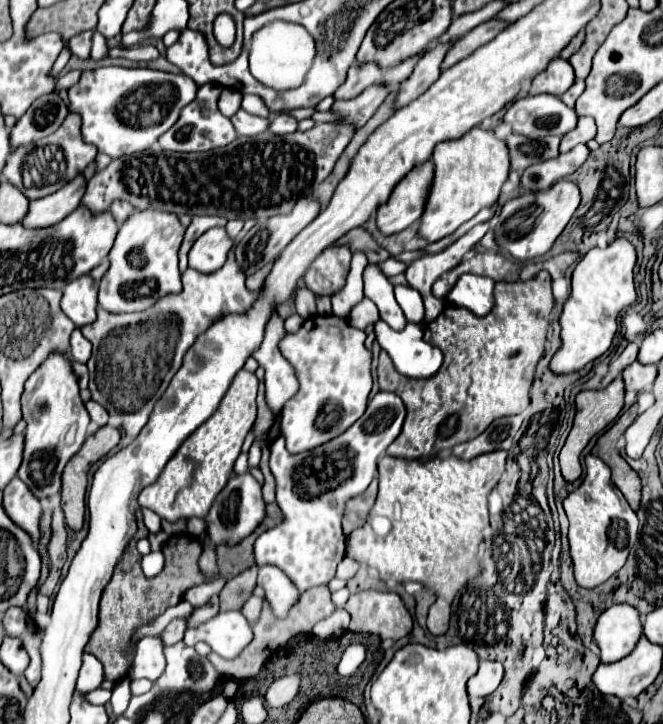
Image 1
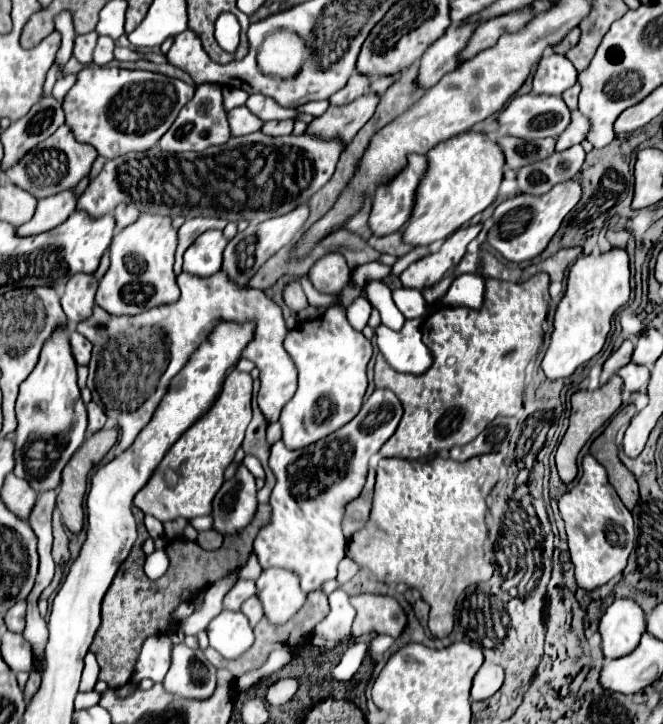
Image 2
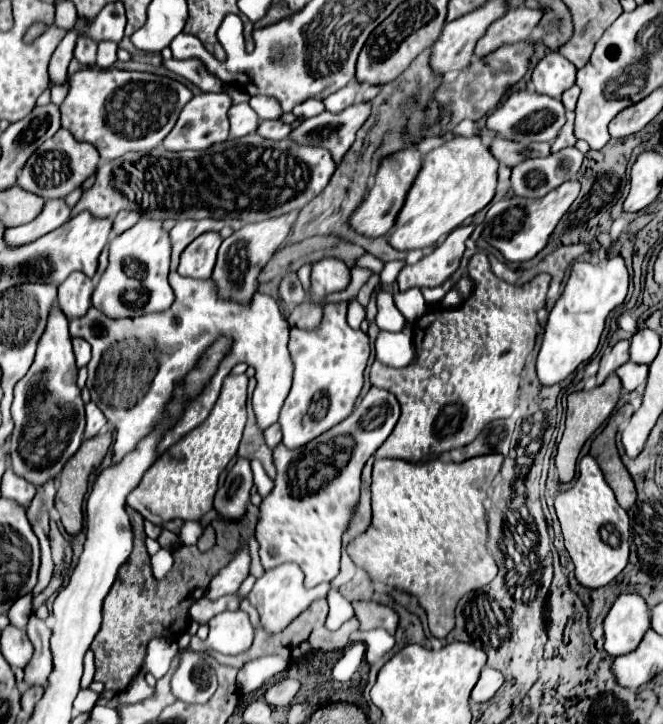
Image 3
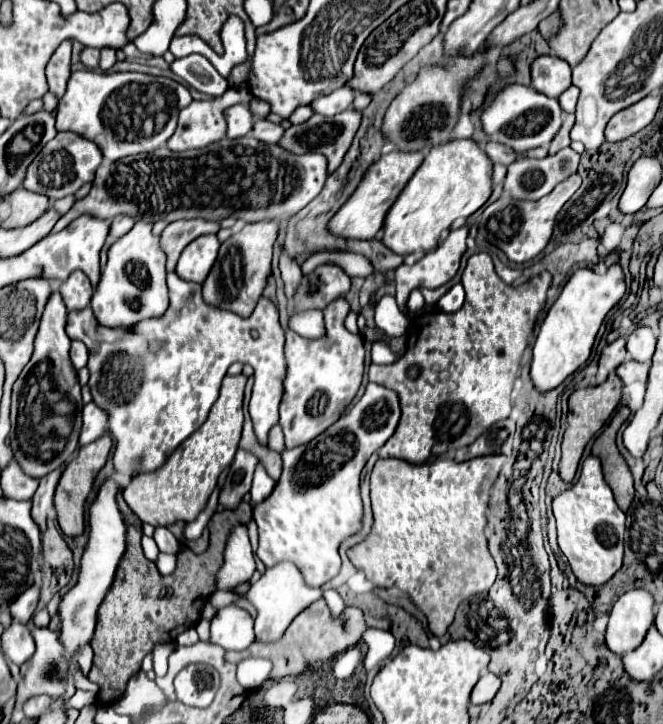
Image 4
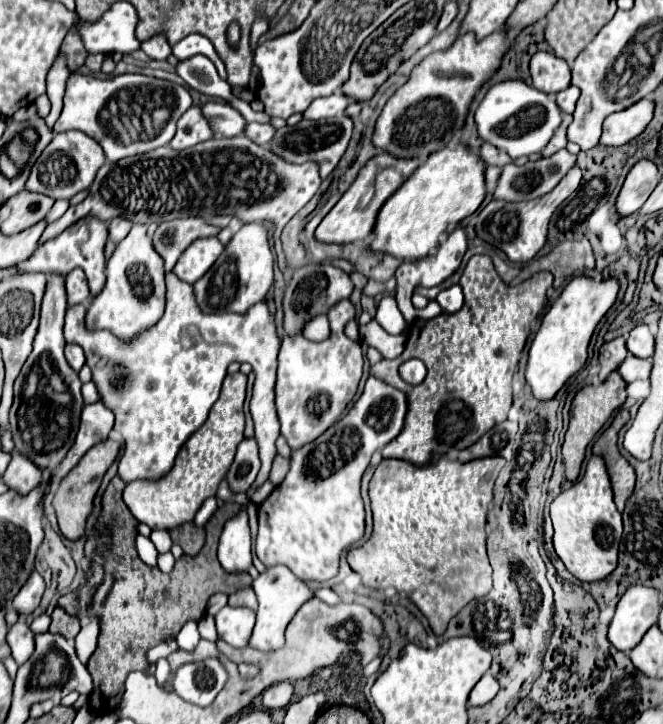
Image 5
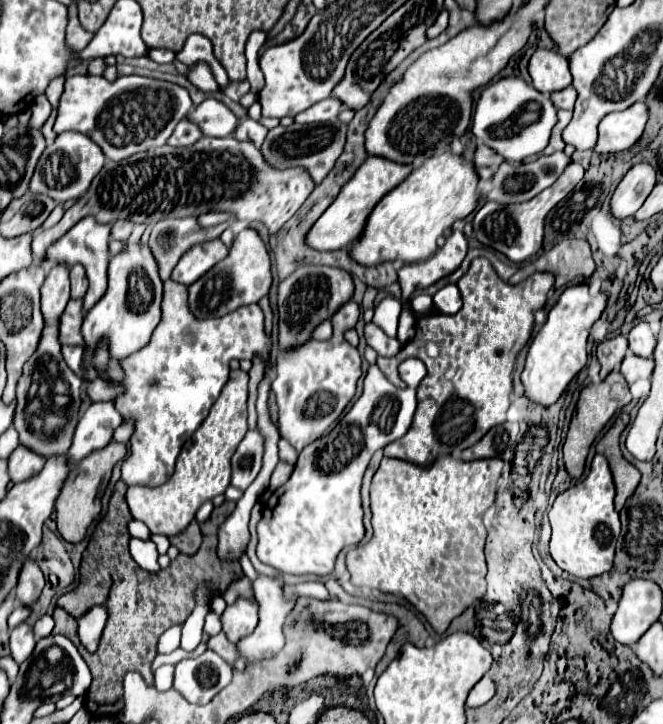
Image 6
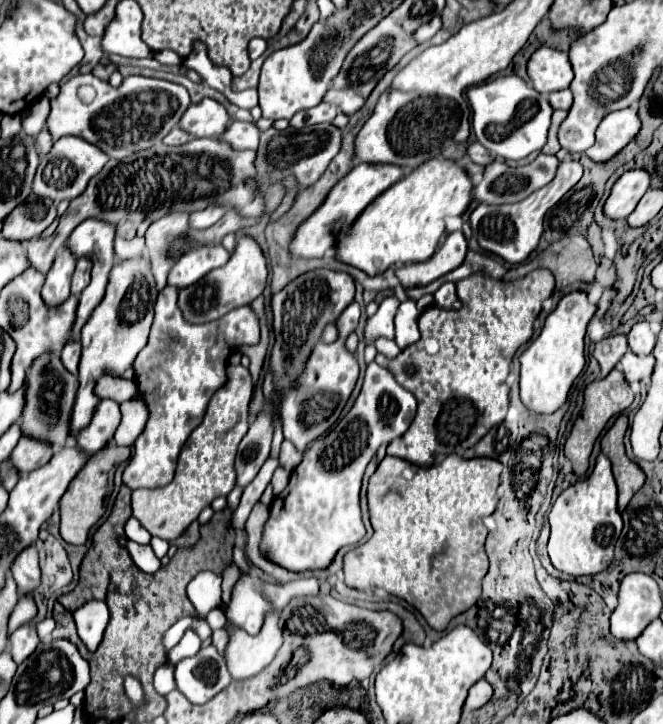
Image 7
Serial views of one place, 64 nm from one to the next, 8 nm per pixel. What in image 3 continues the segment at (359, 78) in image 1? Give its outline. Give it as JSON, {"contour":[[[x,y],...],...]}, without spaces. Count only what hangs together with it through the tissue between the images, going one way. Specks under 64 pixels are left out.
{"contour":[[[352,80],[352,82],[350,82],[350,84],[346,84],[344,88],[340,88],[338,92],[330,94],[328,98],[324,98],[324,100],[322,100],[324,108],[326,108],[328,112],[336,114],[336,112],[342,112],[344,108],[352,106],[352,104],[354,104],[354,100],[356,100],[356,86],[358,86],[358,82],[354,82],[354,80]]]}

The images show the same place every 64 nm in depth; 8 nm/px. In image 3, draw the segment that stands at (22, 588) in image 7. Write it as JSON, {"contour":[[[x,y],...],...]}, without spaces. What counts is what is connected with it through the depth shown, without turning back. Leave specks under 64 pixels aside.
{"contour":[[[32,592],[30,594],[26,594],[24,598],[18,598],[14,604],[12,604],[12,608],[10,608],[10,612],[8,612],[8,618],[10,618],[10,624],[14,624],[14,626],[18,626],[18,628],[24,628],[26,624],[28,624],[28,618],[30,618],[30,614],[32,614]]]}

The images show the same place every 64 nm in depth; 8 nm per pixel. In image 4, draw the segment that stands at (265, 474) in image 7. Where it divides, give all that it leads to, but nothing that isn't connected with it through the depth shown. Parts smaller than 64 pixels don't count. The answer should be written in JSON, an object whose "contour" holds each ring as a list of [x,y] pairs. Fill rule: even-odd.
{"contour":[[[168,272],[166,282],[169,290],[170,306],[166,314],[158,320],[148,320],[134,330],[110,330],[98,326],[90,306],[84,310],[68,312],[68,336],[72,340],[82,340],[88,348],[88,370],[90,388],[94,404],[110,414],[110,432],[116,440],[114,448],[114,468],[118,478],[128,484],[132,478],[144,472],[158,470],[166,464],[170,454],[194,432],[198,430],[212,404],[218,400],[222,378],[226,376],[232,362],[250,364],[254,368],[254,384],[249,402],[249,414],[254,422],[256,438],[262,446],[268,446],[270,430],[278,424],[278,404],[282,396],[282,378],[286,374],[284,362],[284,330],[278,322],[278,310],[268,298],[260,298],[258,306],[248,318],[240,318],[228,310],[214,310],[202,302],[200,284],[186,282],[178,278],[176,272]],[[242,524],[234,526],[232,534],[228,536],[224,548],[224,566],[216,576],[218,590],[230,590],[230,586],[238,586],[240,582],[250,580],[254,572],[254,556],[248,540],[248,528]]]}

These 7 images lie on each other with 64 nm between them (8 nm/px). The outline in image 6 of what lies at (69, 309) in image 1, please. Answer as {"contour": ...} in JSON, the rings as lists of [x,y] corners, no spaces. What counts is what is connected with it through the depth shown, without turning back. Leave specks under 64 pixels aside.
{"contour":[[[82,264],[72,266],[72,270],[70,270],[70,282],[72,282],[72,298],[82,298],[86,294],[86,288],[88,288],[86,270],[84,270]]]}

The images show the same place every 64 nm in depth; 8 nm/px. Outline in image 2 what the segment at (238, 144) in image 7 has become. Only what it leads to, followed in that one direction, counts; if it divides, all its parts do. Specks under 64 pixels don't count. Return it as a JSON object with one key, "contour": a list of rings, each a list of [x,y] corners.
{"contour":[[[280,120],[280,122],[264,122],[262,132],[268,136],[286,136],[292,134],[294,120]]]}

